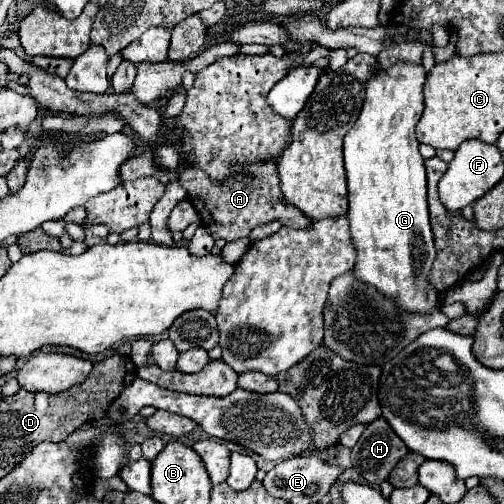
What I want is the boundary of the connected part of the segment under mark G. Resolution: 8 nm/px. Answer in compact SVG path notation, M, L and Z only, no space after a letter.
M398 63L388 73L376 73L366 85L366 101L354 127L344 137L344 165L348 175L348 221L350 237L356 249L354 277L366 285L376 287L384 299L394 301L408 313L430 313L440 307L438 291L428 281L436 249L430 229L428 203L426 203L426 171L424 159L418 153L418 139L414 135L416 123L424 111L422 87L426 73L422 65Z

